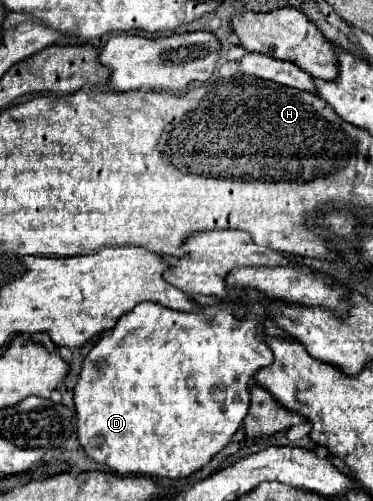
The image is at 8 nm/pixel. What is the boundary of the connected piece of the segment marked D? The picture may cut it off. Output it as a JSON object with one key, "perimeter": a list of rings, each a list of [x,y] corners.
{"perimeter":[[[225,301],[223,305],[215,307],[203,307],[201,311],[171,311],[163,305],[155,303],[141,303],[129,313],[125,313],[111,331],[103,333],[95,347],[89,351],[81,365],[79,381],[73,389],[73,401],[75,401],[75,411],[77,411],[77,437],[79,443],[89,459],[95,463],[111,467],[119,475],[151,475],[151,477],[163,477],[163,479],[181,479],[189,477],[191,473],[199,471],[203,465],[211,461],[213,455],[217,455],[233,437],[233,433],[239,429],[243,417],[247,415],[249,409],[249,387],[253,383],[255,371],[267,367],[273,361],[273,353],[265,343],[265,333],[263,333],[263,319],[267,317],[267,309],[259,303],[247,305],[247,317],[237,319],[233,315],[233,301]]]}

